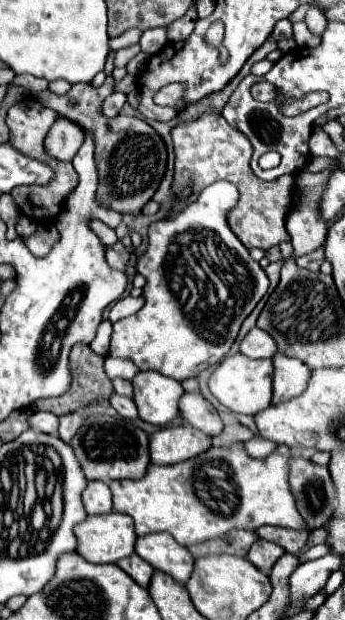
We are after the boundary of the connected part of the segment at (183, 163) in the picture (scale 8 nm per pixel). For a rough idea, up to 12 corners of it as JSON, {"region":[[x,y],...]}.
{"region":[[220,113],[174,127],[174,191],[226,179],[248,249],[290,241],[294,175],[258,179],[250,141]]}

